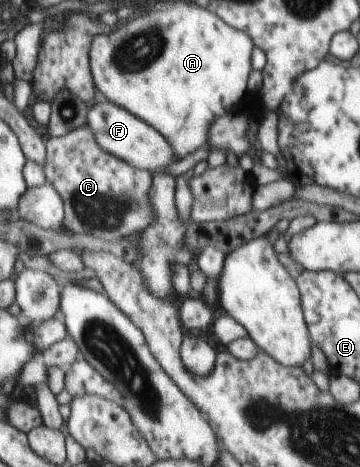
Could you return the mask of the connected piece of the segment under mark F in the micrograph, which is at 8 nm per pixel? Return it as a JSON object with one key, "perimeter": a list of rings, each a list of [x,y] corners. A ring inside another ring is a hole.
{"perimeter":[[[102,97],[89,109],[87,122],[90,129],[93,129],[96,143],[101,145],[102,149],[126,160],[138,169],[152,172],[156,167],[174,165],[179,161],[179,159],[174,159],[174,149],[172,149],[170,141],[166,141],[152,125],[134,117],[130,111],[126,111],[123,107],[108,103]]]}

